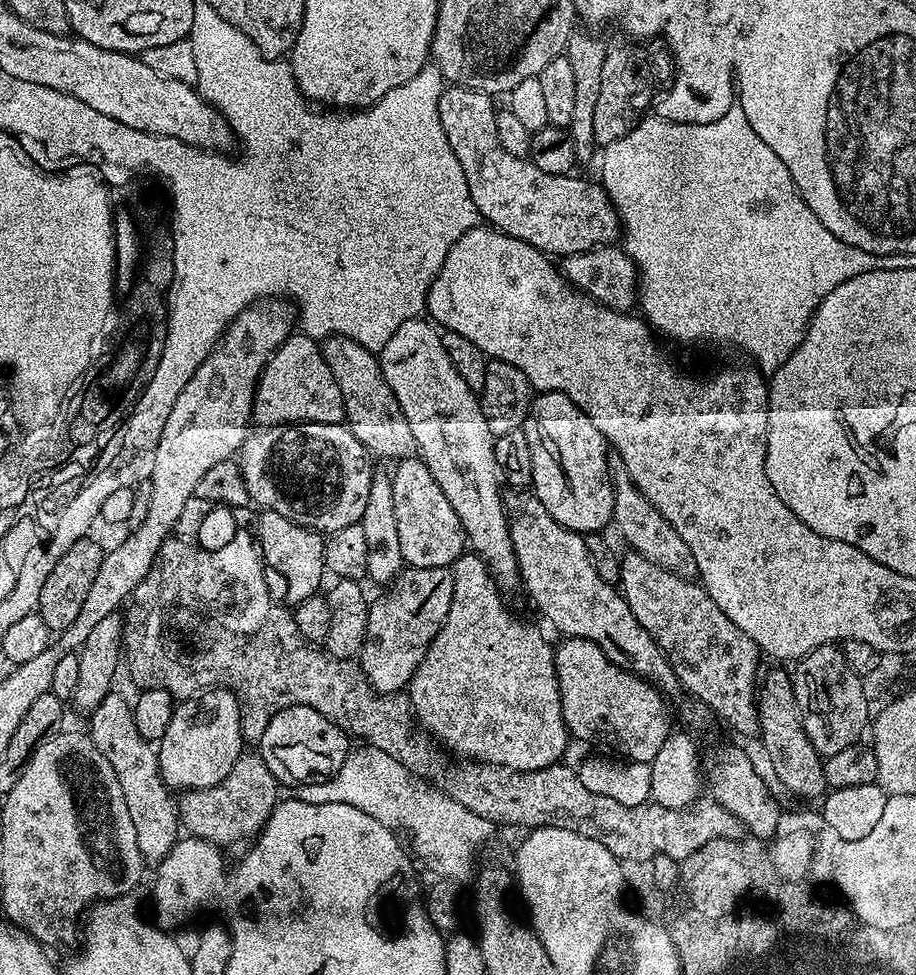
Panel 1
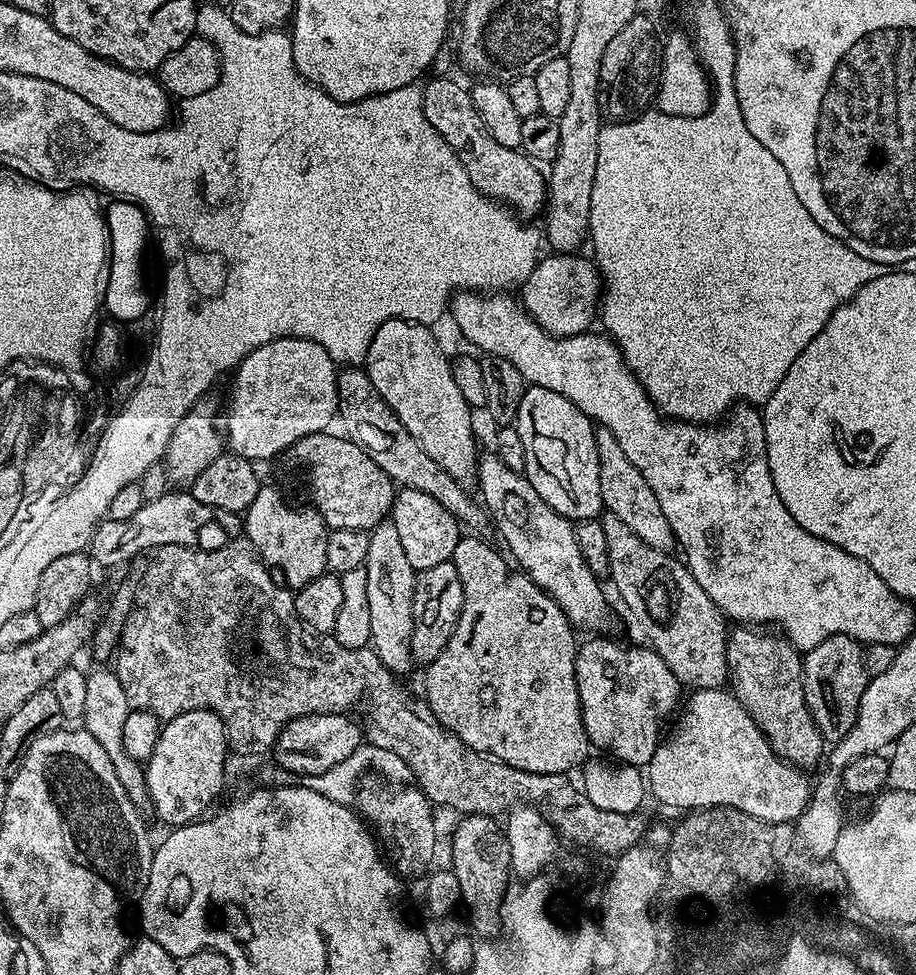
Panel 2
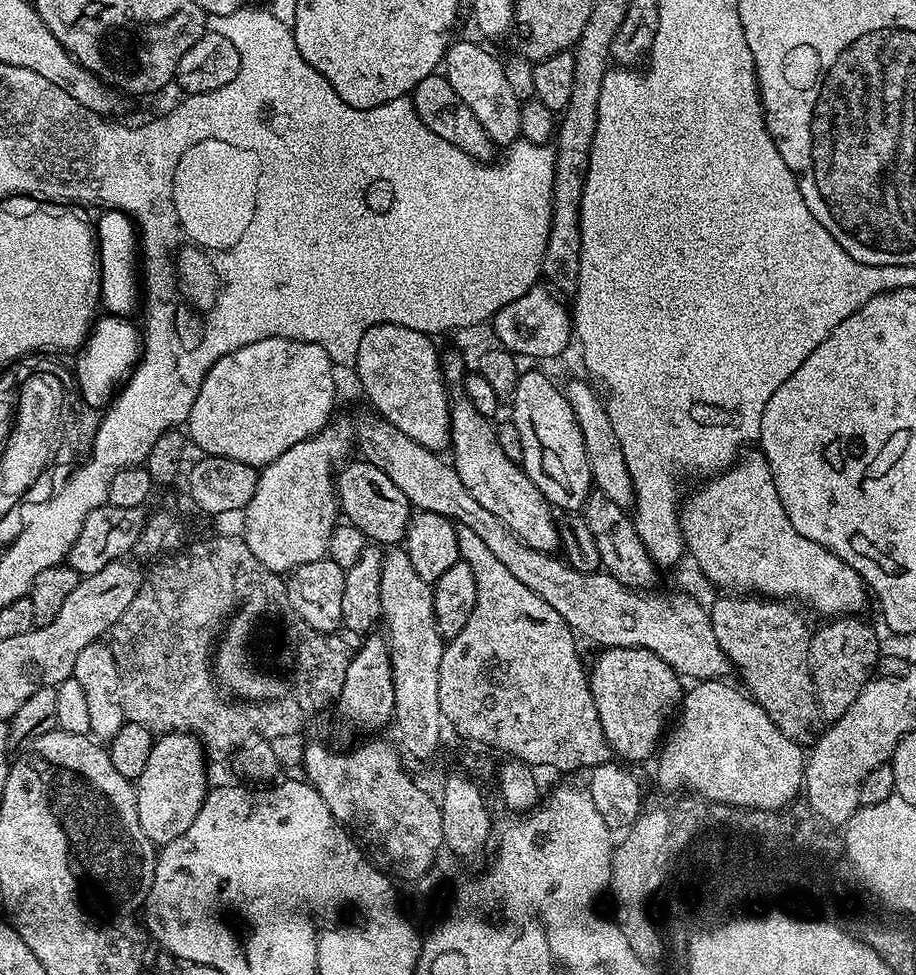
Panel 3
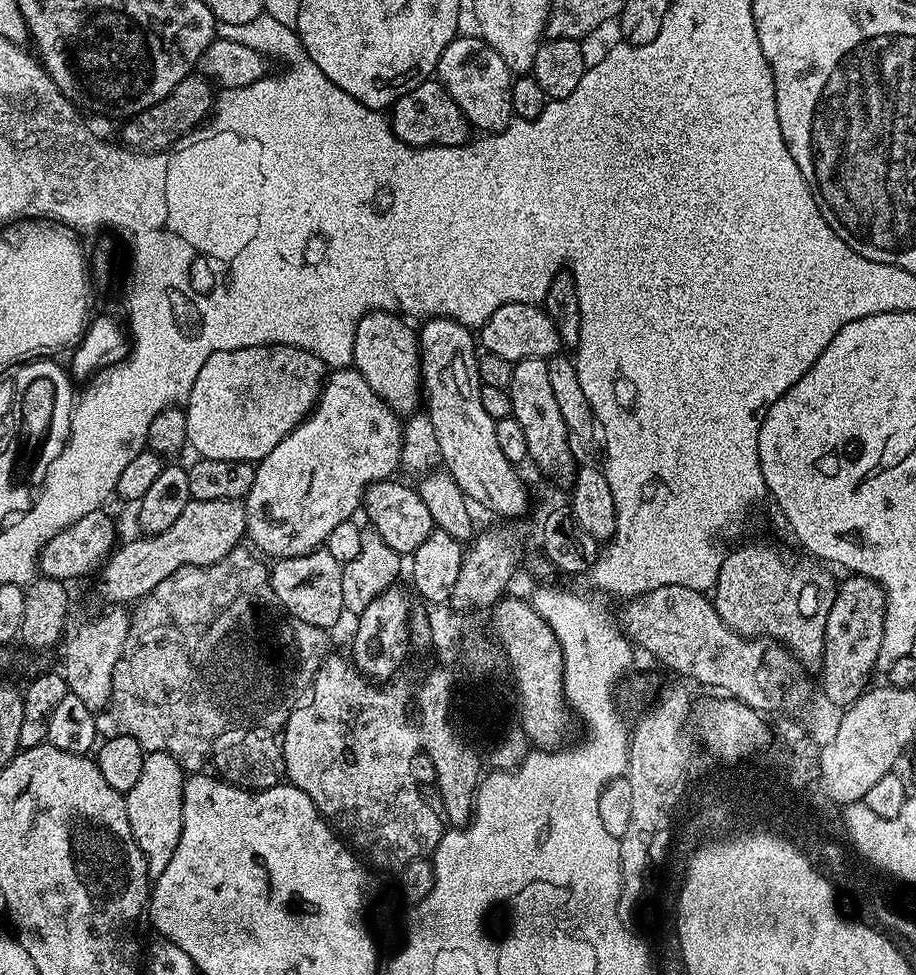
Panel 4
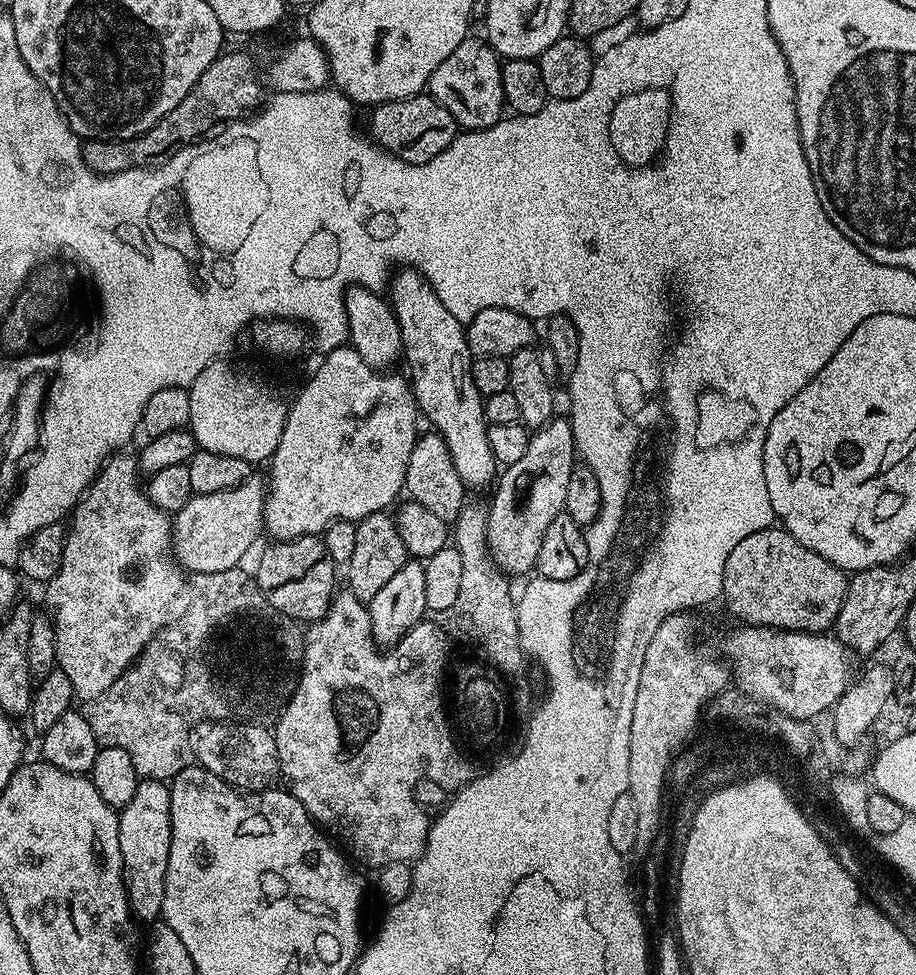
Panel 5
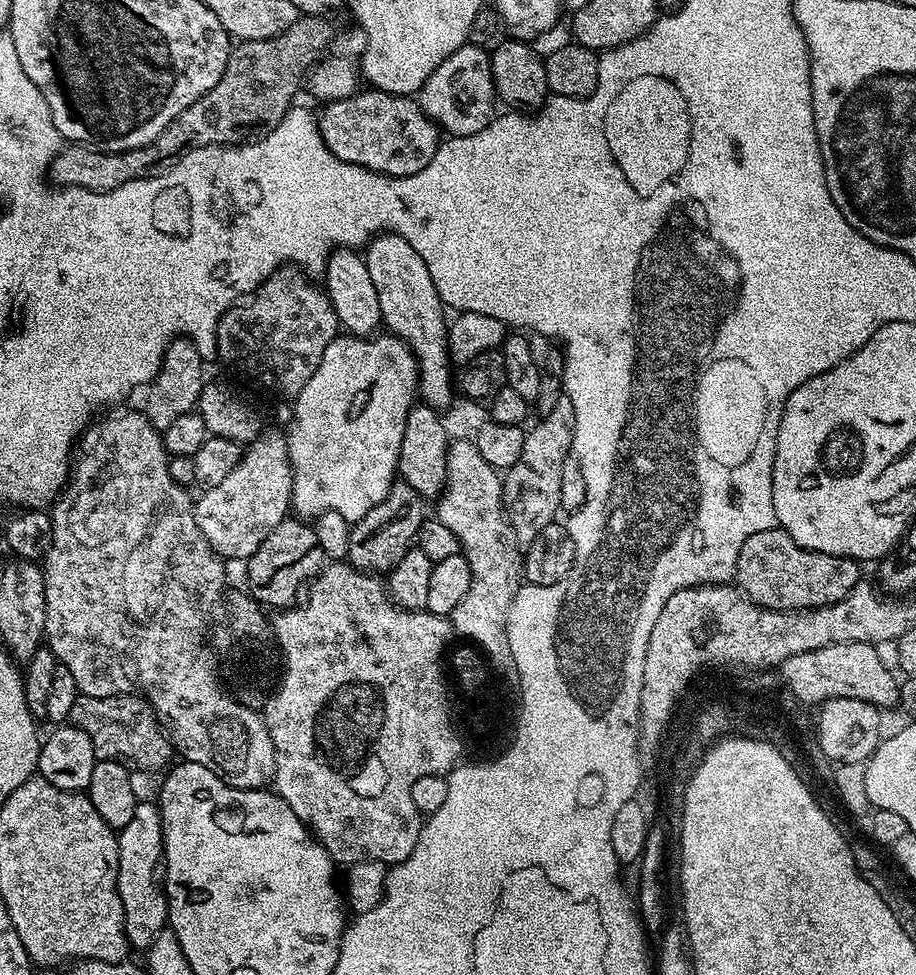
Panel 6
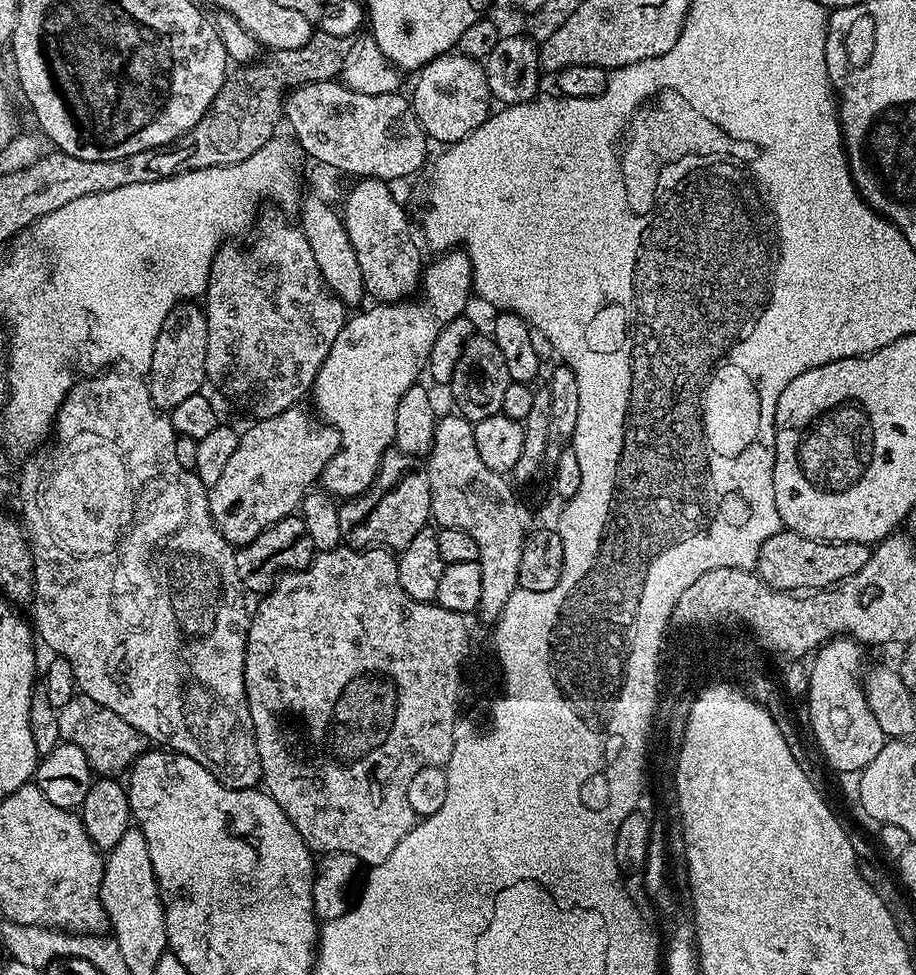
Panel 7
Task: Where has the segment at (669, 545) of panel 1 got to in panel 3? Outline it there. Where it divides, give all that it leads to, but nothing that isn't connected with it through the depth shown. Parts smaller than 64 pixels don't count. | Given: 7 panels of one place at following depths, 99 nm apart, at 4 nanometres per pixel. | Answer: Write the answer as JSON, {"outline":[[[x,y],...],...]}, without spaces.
{"outline":[[[574,378],[567,384],[565,382],[564,393],[567,401],[570,402],[571,409],[574,410],[575,418],[578,419],[578,426],[586,445],[587,461],[590,462],[592,483],[597,491],[606,494],[606,498],[610,498],[610,502],[618,502],[618,506],[626,510],[631,509],[636,503],[636,491],[621,442],[614,431],[613,420],[609,417],[607,405],[601,395],[599,398],[594,392],[595,387],[587,379],[584,380]]]}

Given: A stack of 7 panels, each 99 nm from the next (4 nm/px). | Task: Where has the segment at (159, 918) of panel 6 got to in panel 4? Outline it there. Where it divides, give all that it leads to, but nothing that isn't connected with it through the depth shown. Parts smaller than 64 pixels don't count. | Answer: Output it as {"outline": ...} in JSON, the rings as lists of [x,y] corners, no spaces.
{"outline":[[[150,752],[142,762],[142,774],[138,783],[125,795],[130,832],[134,834],[134,842],[138,842],[138,850],[142,850],[146,858],[149,877],[160,876],[162,870],[166,870],[170,858],[174,858],[178,838],[182,838],[182,794],[185,779],[186,773],[175,756],[168,752]]]}

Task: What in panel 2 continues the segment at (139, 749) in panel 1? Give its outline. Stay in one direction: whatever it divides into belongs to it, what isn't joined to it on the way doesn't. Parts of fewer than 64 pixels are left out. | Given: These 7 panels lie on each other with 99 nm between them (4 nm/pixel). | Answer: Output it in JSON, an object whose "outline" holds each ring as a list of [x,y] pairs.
{"outline":[[[104,666],[97,668],[100,668],[97,672],[89,671],[87,673],[86,710],[82,717],[83,731],[89,732],[94,738],[94,742],[98,742],[98,746],[102,746],[102,750],[106,750],[106,758],[110,758],[110,762],[114,762],[114,774],[118,774],[118,782],[122,782],[126,794],[134,801],[137,808],[147,809],[150,801],[144,777],[145,765],[128,753],[122,738],[122,726],[126,726],[126,718],[130,711],[126,690],[122,690],[122,682],[116,677],[115,671],[108,669],[107,672],[104,669],[107,667]]]}

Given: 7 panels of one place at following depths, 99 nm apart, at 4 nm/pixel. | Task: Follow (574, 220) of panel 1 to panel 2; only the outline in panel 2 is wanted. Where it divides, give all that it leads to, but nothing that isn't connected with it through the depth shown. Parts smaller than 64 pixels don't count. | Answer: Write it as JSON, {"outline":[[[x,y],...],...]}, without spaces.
{"outline":[[[447,75],[437,76],[430,79],[429,84],[423,85],[422,110],[426,114],[426,122],[430,122],[430,126],[434,126],[434,130],[438,130],[438,134],[442,134],[442,138],[450,146],[450,150],[454,150],[454,154],[458,154],[458,162],[462,162],[466,174],[470,174],[470,182],[474,182],[474,186],[483,196],[488,196],[507,206],[521,217],[528,218],[527,216],[536,215],[539,217],[545,211],[548,194],[545,173],[543,171],[540,173],[536,169],[539,167],[534,161],[529,156],[525,156],[519,148],[502,146],[494,139],[490,130],[486,130],[482,118],[478,118],[478,110],[474,110],[471,91],[452,79]]]}

